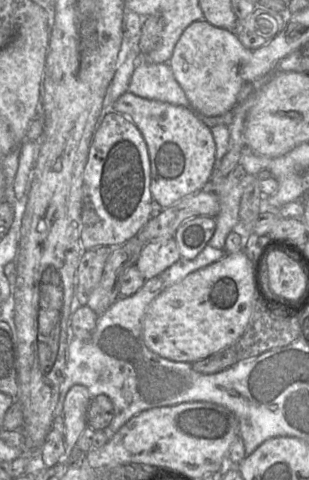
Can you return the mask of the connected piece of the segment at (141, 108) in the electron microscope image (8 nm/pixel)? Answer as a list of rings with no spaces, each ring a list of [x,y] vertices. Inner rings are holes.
[[[129,91],[116,100],[114,108],[136,125],[146,142],[151,166],[150,191],[154,201],[166,209],[181,198],[207,188],[215,170],[216,147],[211,128],[198,117],[196,111],[184,106],[142,98]]]

